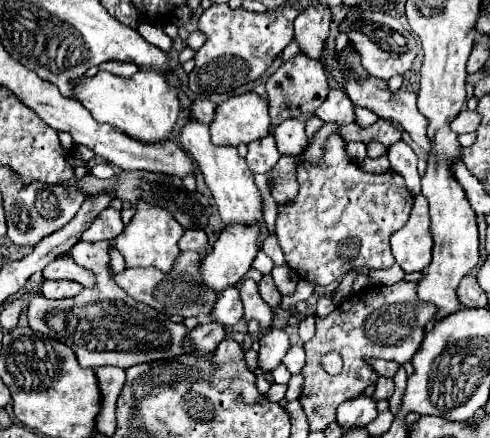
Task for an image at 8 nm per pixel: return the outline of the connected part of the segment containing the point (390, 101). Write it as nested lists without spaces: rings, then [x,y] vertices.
[[[323,52],[323,56],[327,56],[325,62],[327,62],[329,72],[333,74],[333,78],[335,78],[339,84],[343,84],[345,94],[351,98],[353,104],[359,104],[359,106],[369,108],[369,110],[375,112],[379,118],[395,120],[397,124],[403,126],[403,130],[405,130],[407,134],[411,134],[411,138],[413,138],[415,144],[419,144],[427,154],[431,152],[431,140],[429,140],[429,136],[427,136],[429,120],[427,120],[425,116],[421,116],[421,112],[417,110],[417,96],[415,96],[413,92],[405,92],[405,90],[391,92],[391,90],[387,88],[387,82],[385,82],[385,80],[379,80],[379,78],[367,78],[367,80],[357,80],[357,82],[355,82],[355,80],[347,80],[347,78],[343,76],[343,72],[341,72],[341,64],[339,64],[339,60],[337,60],[339,56],[329,56],[329,54],[325,54],[325,52]]]

